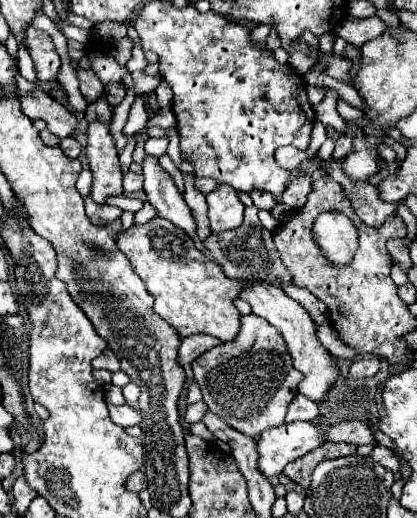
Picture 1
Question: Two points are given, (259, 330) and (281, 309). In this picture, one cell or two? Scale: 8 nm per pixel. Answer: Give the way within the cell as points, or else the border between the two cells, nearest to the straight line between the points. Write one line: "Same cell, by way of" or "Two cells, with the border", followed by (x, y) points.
Two cells, with the border (250, 313), (263, 317), (282, 334), (288, 353), (292, 356), (293, 366), (303, 375), (303, 379), (297, 388), (298, 393)

